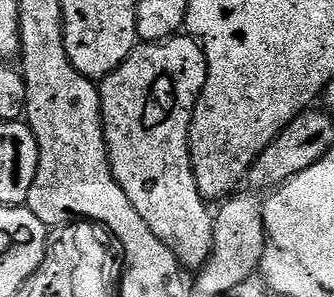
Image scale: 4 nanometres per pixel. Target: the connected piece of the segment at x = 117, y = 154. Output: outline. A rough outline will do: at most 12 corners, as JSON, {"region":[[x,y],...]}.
{"region":[[136,45],[98,83],[111,175],[199,271],[215,227],[191,167],[207,57]]}

